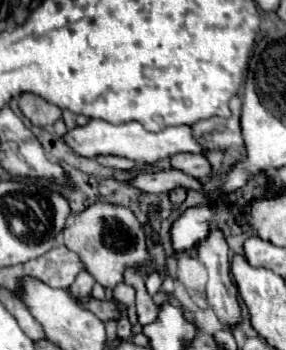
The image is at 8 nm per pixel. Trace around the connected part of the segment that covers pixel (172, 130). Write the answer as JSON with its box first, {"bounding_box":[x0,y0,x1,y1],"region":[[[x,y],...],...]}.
{"bounding_box":[63,120,203,164],"region":[[[91,120],[85,128],[73,128],[69,130],[63,140],[73,148],[75,154],[93,158],[97,154],[115,154],[115,156],[125,156],[135,162],[143,164],[153,164],[163,158],[171,158],[173,154],[179,152],[191,152],[191,154],[201,154],[203,146],[195,140],[191,126],[169,126],[161,132],[147,132],[141,124],[129,122],[129,124],[109,124],[103,120]]]}

